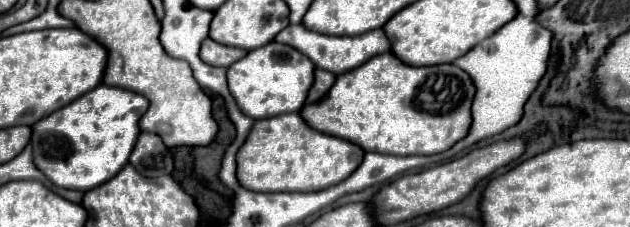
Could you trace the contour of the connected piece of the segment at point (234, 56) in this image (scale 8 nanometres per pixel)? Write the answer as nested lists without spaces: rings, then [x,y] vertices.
[[[205,39],[203,45],[201,45],[201,59],[209,65],[215,65],[215,67],[229,67],[233,65],[235,61],[243,59],[247,55],[245,49],[237,49],[237,47],[227,47],[227,45],[221,45],[213,39]]]

